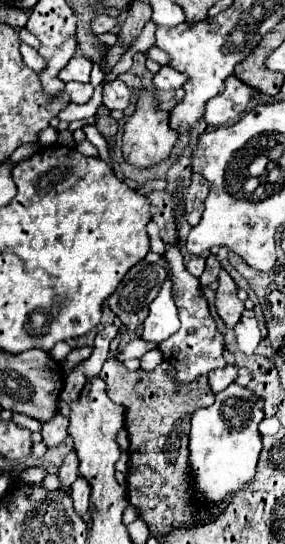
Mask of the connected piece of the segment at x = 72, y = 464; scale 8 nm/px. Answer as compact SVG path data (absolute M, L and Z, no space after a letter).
M71 450L71 452L65 456L65 460L63 460L61 468L59 468L59 478L61 478L61 482L63 482L63 490L71 488L71 484L77 480L77 476L79 476L77 468L79 468L79 460L77 460L75 450Z

